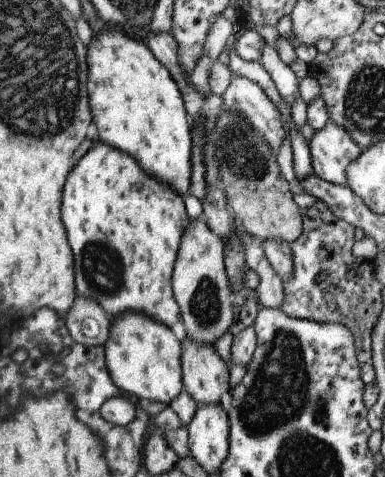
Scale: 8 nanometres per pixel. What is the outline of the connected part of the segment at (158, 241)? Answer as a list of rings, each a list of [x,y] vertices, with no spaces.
[[[95,137],[93,144],[88,152],[80,159],[78,164],[74,166],[72,173],[68,176],[68,181],[63,189],[63,200],[61,203],[61,220],[66,230],[67,240],[73,255],[73,270],[75,276],[75,290],[77,295],[96,302],[102,308],[109,318],[120,317],[127,311],[132,313],[141,313],[153,322],[165,325],[171,328],[181,320],[181,313],[176,303],[174,292],[172,289],[171,277],[173,276],[176,258],[179,252],[182,236],[184,232],[191,226],[191,219],[188,217],[184,200],[167,183],[160,184],[159,179],[154,180],[151,175],[145,174],[140,168],[138,162],[132,159],[130,155],[117,150],[111,145],[100,142]]]

